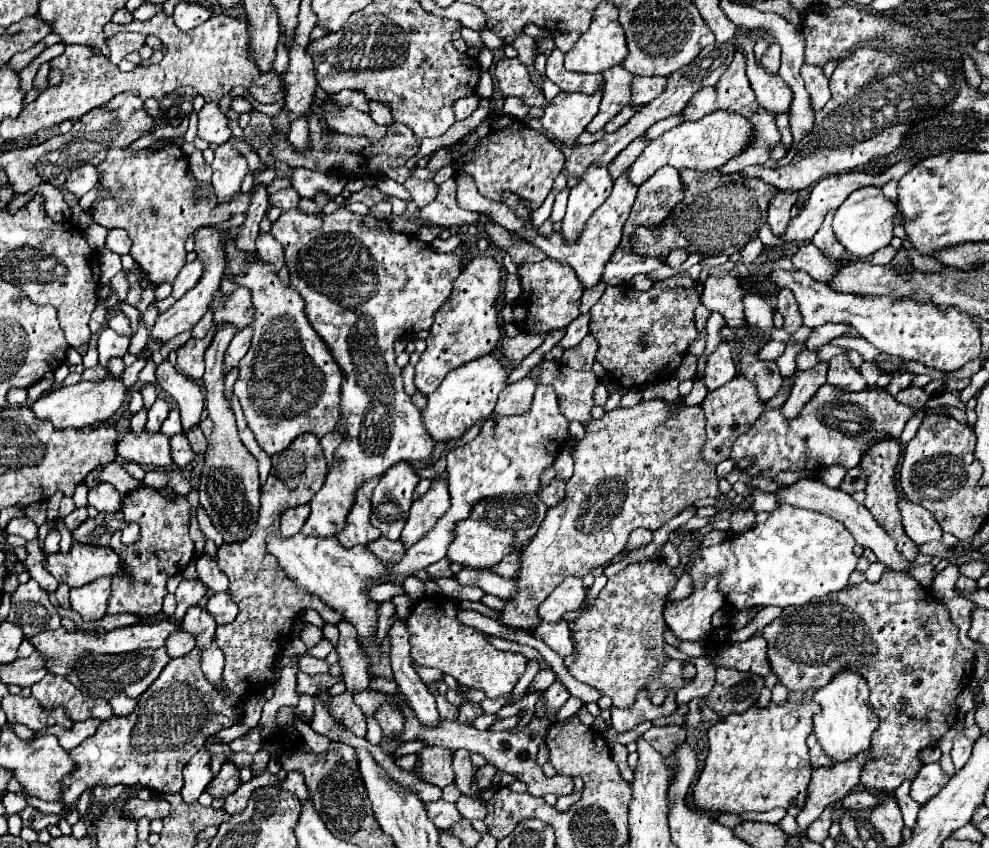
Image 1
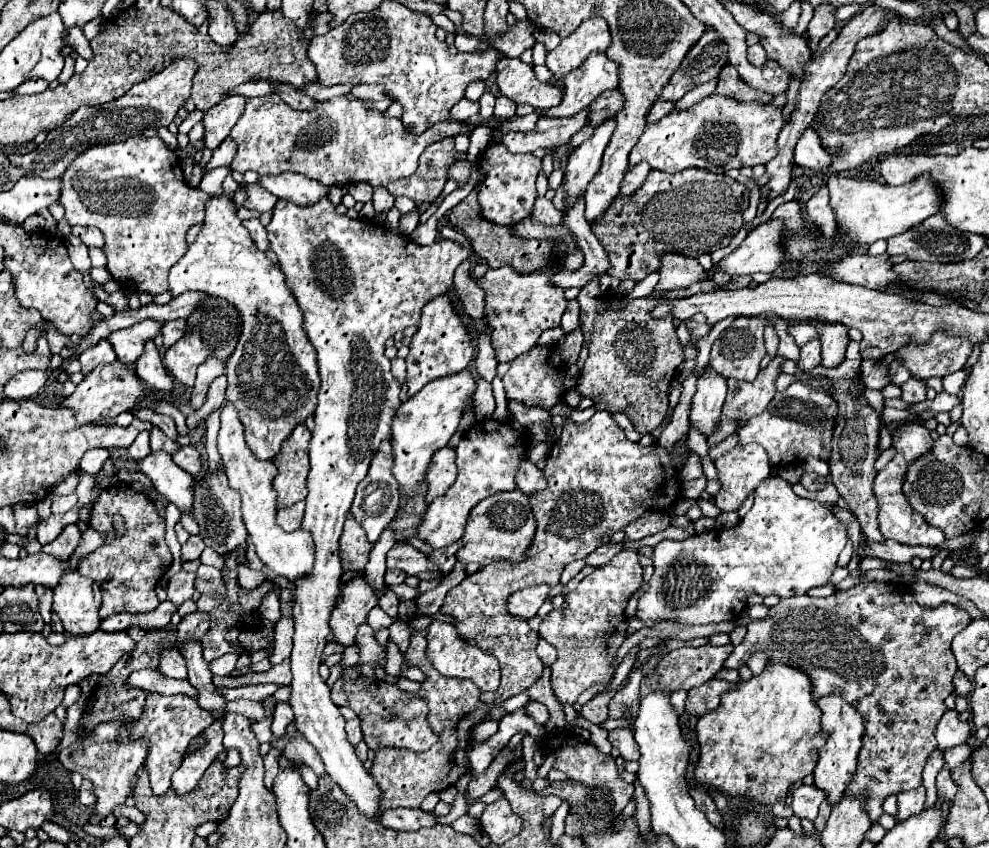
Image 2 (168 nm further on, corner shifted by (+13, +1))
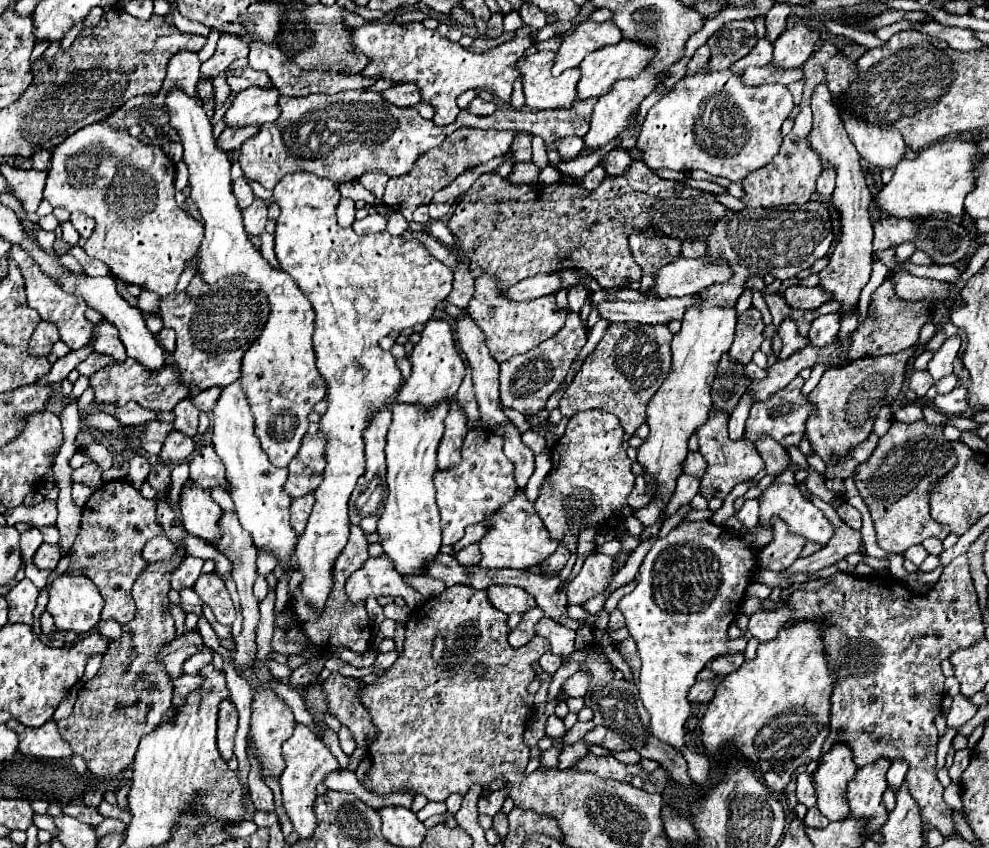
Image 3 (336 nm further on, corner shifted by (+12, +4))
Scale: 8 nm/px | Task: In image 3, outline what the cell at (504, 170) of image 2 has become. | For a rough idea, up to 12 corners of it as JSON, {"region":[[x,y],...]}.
{"region":[[514,163],[508,181],[514,185],[536,183],[534,163]]}

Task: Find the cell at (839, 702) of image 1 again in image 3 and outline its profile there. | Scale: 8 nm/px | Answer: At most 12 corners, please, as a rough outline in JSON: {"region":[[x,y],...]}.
{"region":[[836,743],[812,775],[818,809],[850,815],[846,787],[856,775],[850,749]]}

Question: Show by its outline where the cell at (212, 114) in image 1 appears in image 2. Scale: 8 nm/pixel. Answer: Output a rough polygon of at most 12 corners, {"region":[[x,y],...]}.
{"region":[[229,96],[201,120],[205,148],[213,150],[241,118],[243,96]]}

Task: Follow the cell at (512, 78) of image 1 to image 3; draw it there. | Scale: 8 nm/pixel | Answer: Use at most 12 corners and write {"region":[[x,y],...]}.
{"region":[[554,51],[518,61],[526,107],[568,109],[580,69],[550,73]]}

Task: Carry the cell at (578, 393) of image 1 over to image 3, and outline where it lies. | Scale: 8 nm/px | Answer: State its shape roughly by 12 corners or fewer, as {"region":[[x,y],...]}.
{"region":[[578,313],[500,365],[502,405],[534,417],[586,343]]}

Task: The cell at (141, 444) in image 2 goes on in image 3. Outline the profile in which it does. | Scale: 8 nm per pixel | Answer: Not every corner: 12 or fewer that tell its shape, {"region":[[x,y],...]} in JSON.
{"region":[[144,455],[128,461],[126,481],[140,489],[150,471]]}

